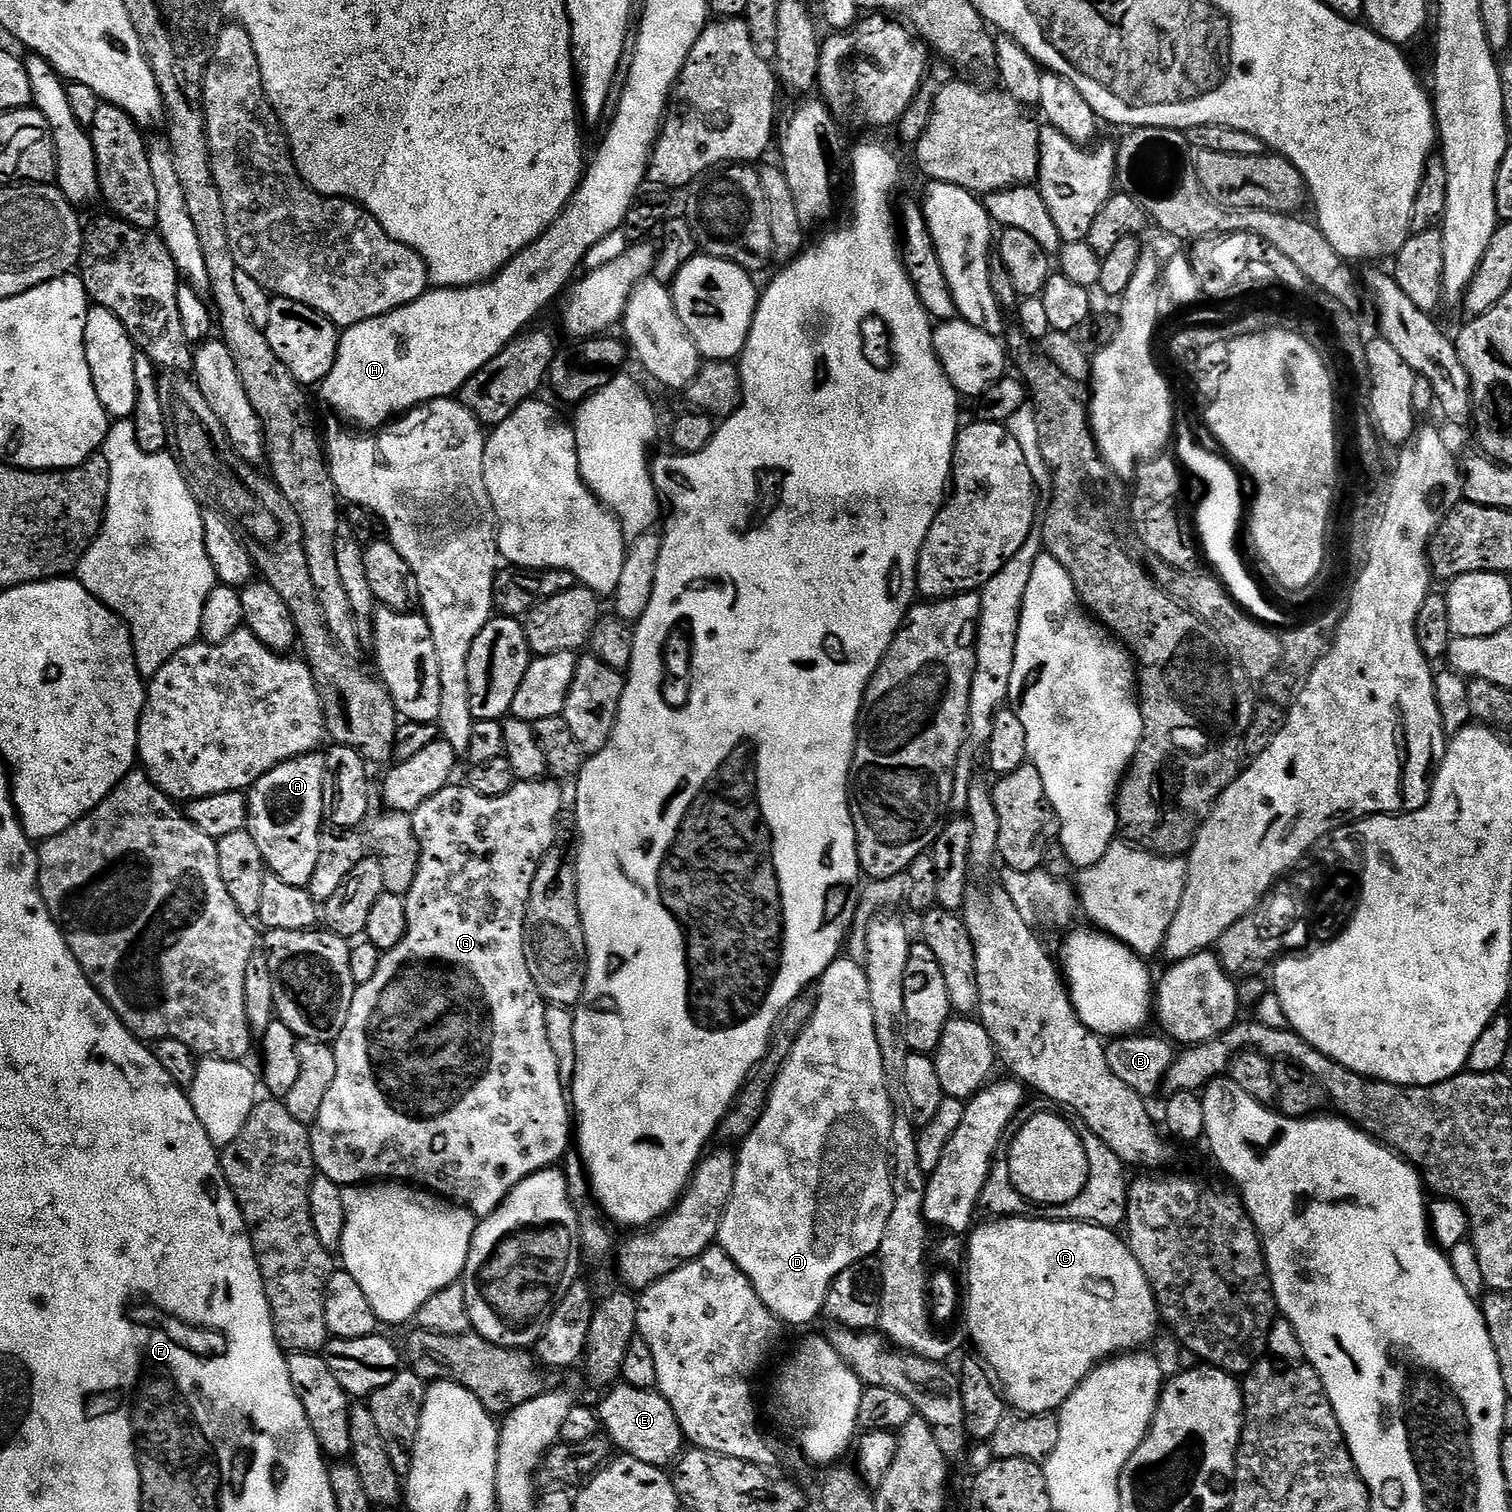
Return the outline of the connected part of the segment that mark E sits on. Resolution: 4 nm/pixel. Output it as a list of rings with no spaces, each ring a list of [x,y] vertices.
[[[620,1382],[609,1387],[608,1392],[600,1400],[598,1415],[603,1431],[620,1447],[625,1456],[638,1458],[638,1462],[646,1462],[655,1468],[667,1469],[675,1465],[686,1448],[684,1431],[670,1410],[670,1402],[651,1388],[635,1388]]]

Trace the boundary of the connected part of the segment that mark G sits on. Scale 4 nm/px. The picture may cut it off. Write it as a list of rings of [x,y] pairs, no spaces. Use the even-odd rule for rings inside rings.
[[[541,778],[539,780],[521,780],[506,794],[498,798],[482,798],[474,794],[474,790],[467,786],[449,786],[443,788],[434,798],[422,802],[416,812],[411,813],[414,822],[414,834],[420,843],[420,861],[418,862],[418,874],[414,874],[414,886],[410,886],[407,896],[404,897],[406,906],[406,934],[394,950],[383,953],[378,962],[378,971],[374,973],[374,978],[370,982],[359,985],[354,994],[354,1002],[350,1002],[350,1014],[346,1014],[346,1026],[342,1026],[342,1034],[334,1042],[336,1049],[336,1061],[338,1062],[338,1071],[334,1074],[334,1083],[330,1085],[330,1091],[326,1094],[326,1099],[322,1101],[322,1110],[318,1110],[318,1118],[312,1125],[310,1131],[312,1134],[312,1153],[316,1163],[317,1173],[326,1178],[330,1178],[335,1184],[341,1186],[360,1186],[365,1182],[411,1182],[437,1196],[443,1196],[446,1200],[451,1200],[453,1204],[460,1205],[461,1208],[469,1208],[473,1216],[483,1218],[494,1214],[498,1210],[501,1202],[526,1178],[530,1178],[534,1173],[541,1172],[543,1168],[550,1168],[559,1165],[565,1159],[569,1151],[568,1139],[574,1136],[574,1116],[570,1111],[570,1100],[566,1095],[566,1085],[560,1080],[558,1074],[558,1058],[554,1058],[554,1050],[550,1050],[550,1041],[546,1038],[546,1018],[544,1010],[546,1001],[541,996],[538,986],[534,986],[534,978],[530,978],[530,970],[526,966],[526,954],[524,953],[524,919],[526,918],[526,906],[530,898],[530,886],[534,882],[534,874],[542,862],[542,858],[552,849],[553,844],[557,843],[556,823],[560,820],[560,811],[564,808],[564,796],[560,793],[561,785],[551,778]]]

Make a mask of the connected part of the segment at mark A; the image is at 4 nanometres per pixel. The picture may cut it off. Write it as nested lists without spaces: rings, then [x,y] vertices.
[[[315,751],[282,762],[255,780],[246,795],[246,831],[258,842],[267,871],[282,878],[282,882],[290,882],[290,886],[307,888],[314,866],[318,866],[320,834],[325,823],[324,756]]]

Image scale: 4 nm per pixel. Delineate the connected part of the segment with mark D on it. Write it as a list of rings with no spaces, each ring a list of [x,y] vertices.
[[[837,958],[836,961],[824,971],[823,976],[818,981],[818,989],[815,993],[816,1009],[810,1018],[810,1022],[806,1026],[806,1030],[802,1030],[802,1034],[798,1038],[798,1042],[794,1042],[794,1050],[790,1050],[790,1058],[786,1058],[786,1062],[782,1066],[782,1070],[776,1075],[776,1081],[772,1087],[772,1094],[768,1099],[766,1110],[762,1114],[762,1118],[758,1118],[758,1126],[754,1126],[754,1130],[750,1130],[750,1134],[745,1138],[738,1148],[736,1158],[736,1178],[734,1180],[734,1194],[730,1198],[730,1202],[724,1211],[722,1218],[722,1226],[718,1237],[719,1247],[723,1248],[725,1254],[740,1267],[742,1274],[746,1274],[746,1278],[750,1278],[750,1282],[754,1286],[754,1290],[758,1294],[758,1298],[762,1298],[764,1305],[777,1316],[785,1325],[788,1324],[808,1324],[820,1311],[825,1311],[828,1303],[828,1291],[832,1283],[838,1278],[838,1274],[842,1274],[842,1270],[847,1268],[856,1268],[859,1260],[864,1260],[867,1256],[875,1257],[880,1251],[880,1243],[882,1242],[882,1234],[886,1234],[886,1226],[890,1222],[890,1210],[892,1209],[892,1181],[894,1179],[894,1164],[890,1159],[890,1149],[892,1146],[892,1118],[894,1115],[894,1105],[892,1103],[892,1095],[888,1093],[888,1083],[886,1082],[886,1074],[882,1066],[882,1054],[878,1050],[878,1034],[874,1034],[874,1010],[870,1006],[870,986],[868,979],[864,973],[863,967],[857,961],[851,958]]]

